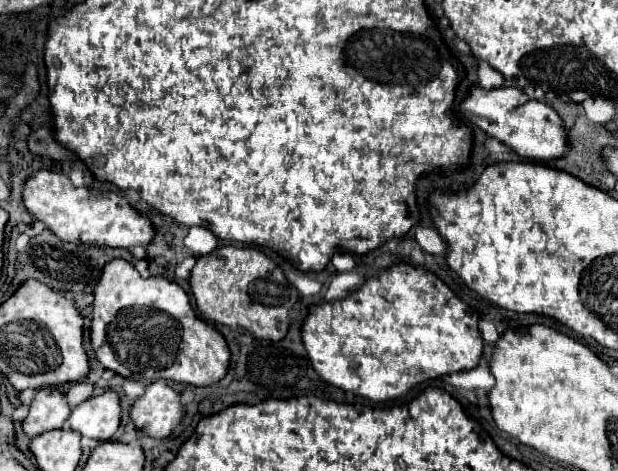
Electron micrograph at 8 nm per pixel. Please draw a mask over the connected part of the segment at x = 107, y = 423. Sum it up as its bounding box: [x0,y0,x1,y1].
[68,391,120,441]

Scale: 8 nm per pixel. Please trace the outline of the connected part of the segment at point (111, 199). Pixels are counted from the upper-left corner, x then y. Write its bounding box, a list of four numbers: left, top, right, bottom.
[24,171,154,247]

